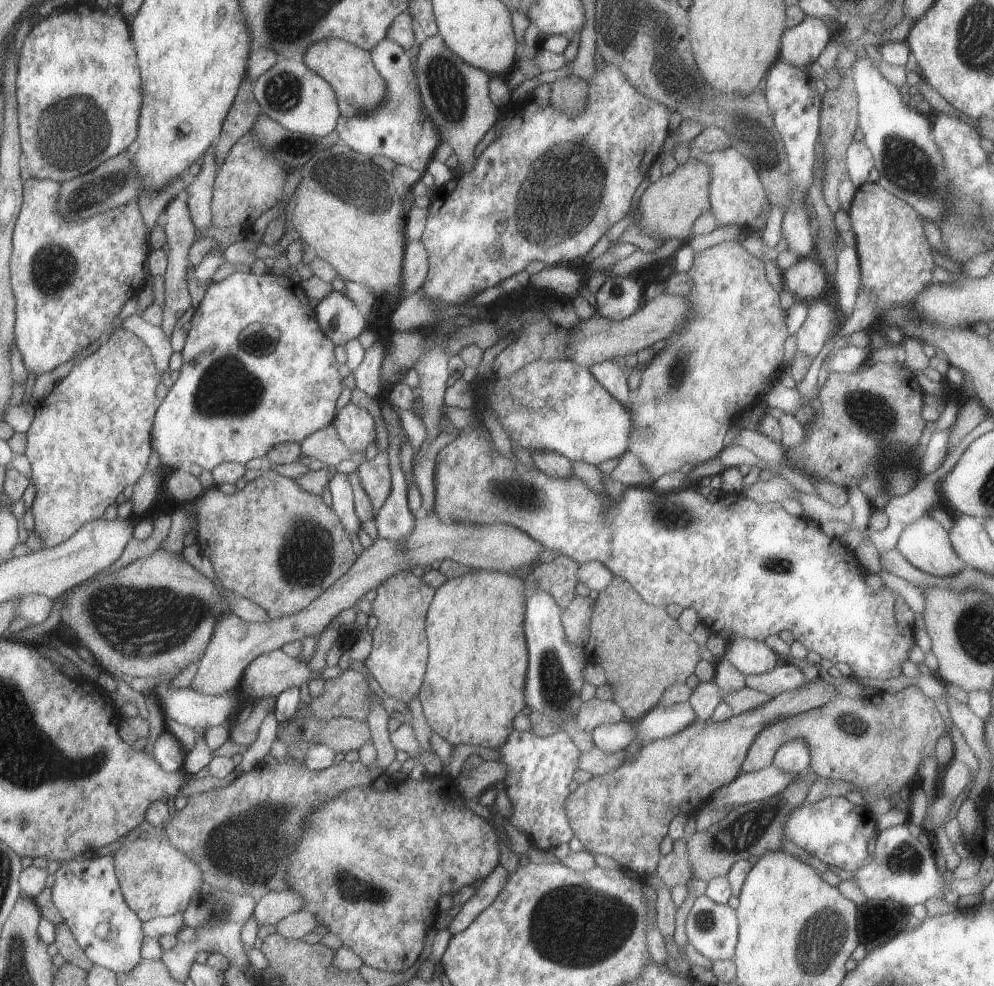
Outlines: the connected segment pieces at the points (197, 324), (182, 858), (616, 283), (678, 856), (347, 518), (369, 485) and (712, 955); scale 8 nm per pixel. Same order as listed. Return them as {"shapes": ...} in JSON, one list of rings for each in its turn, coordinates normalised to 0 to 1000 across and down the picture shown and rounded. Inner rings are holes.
{"shapes":[[[[249,273],[246,276],[234,276],[229,282],[226,282],[225,284],[219,285],[219,286],[213,286],[209,289],[209,293],[207,294],[203,306],[201,306],[199,312],[196,313],[195,319],[192,323],[193,327],[193,333],[191,333],[191,336],[188,337],[189,341],[186,345],[185,353],[182,355],[183,361],[184,361],[184,369],[180,375],[180,382],[179,385],[174,389],[173,392],[170,394],[169,400],[165,403],[165,406],[163,406],[161,412],[158,413],[158,417],[156,420],[155,425],[155,434],[153,435],[153,457],[156,457],[159,460],[161,472],[163,473],[163,476],[181,476],[181,475],[187,475],[188,473],[191,473],[191,471],[198,471],[199,473],[202,473],[205,477],[213,477],[214,475],[217,475],[220,471],[223,471],[224,469],[234,469],[237,471],[244,471],[246,472],[249,467],[256,467],[256,465],[266,465],[268,460],[270,460],[270,457],[273,454],[276,454],[279,450],[284,450],[287,448],[297,448],[300,450],[304,450],[306,446],[312,442],[312,440],[316,440],[319,436],[324,436],[324,434],[328,434],[328,432],[332,432],[332,430],[335,430],[336,425],[338,424],[337,416],[338,416],[338,408],[340,406],[340,402],[342,402],[342,399],[345,396],[344,390],[344,381],[342,381],[342,369],[340,365],[338,365],[337,359],[336,359],[336,352],[337,349],[324,337],[324,333],[322,333],[322,329],[320,329],[320,323],[318,323],[318,314],[312,310],[312,307],[310,306],[309,298],[306,296],[306,293],[303,291],[302,288],[296,287],[292,281],[289,281],[287,279],[280,280],[276,277],[272,276],[270,278],[254,278],[254,276]]],[[[169,849],[127,853],[115,866],[117,888],[119,889],[127,917],[141,930],[143,935],[159,930],[170,930],[185,925],[191,911],[199,909],[208,897],[203,892],[203,884],[197,874],[189,870],[183,862],[175,860]]],[[[614,280],[599,298],[601,318],[612,325],[628,325],[647,310],[648,292],[632,280]]],[[[689,849],[680,852],[676,863],[664,869],[661,886],[672,901],[678,901],[682,897],[695,898],[699,892],[692,872],[690,853]]],[[[336,481],[331,487],[331,496],[335,505],[334,517],[340,522],[350,541],[358,541],[363,531],[358,523],[356,497],[350,489],[350,481]]],[[[382,456],[374,467],[366,466],[361,470],[360,483],[366,499],[372,505],[376,519],[384,515],[394,497],[394,482],[390,469],[390,457]]],[[[709,907],[702,909],[690,933],[691,953],[698,962],[715,976],[738,974],[743,948],[743,935],[740,922],[733,918],[720,917]]]]}

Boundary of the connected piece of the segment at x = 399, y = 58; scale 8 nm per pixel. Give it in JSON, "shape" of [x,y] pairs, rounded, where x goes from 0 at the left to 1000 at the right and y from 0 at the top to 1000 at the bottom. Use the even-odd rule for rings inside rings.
{"shape":[[[390,38],[380,43],[372,51],[372,59],[374,59],[380,75],[388,83],[390,95],[384,101],[384,105],[378,112],[374,112],[372,116],[354,118],[354,120],[342,118],[337,132],[342,141],[354,152],[366,156],[366,158],[386,157],[398,166],[410,168],[427,176],[429,168],[433,162],[437,161],[439,150],[445,142],[443,142],[443,134],[441,134],[439,126],[431,118],[429,108],[425,102],[413,59],[409,56],[407,49]]]}

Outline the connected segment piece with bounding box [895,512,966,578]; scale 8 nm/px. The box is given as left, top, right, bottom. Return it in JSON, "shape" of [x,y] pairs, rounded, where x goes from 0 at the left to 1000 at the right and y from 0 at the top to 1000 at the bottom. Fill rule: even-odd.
{"shape":[[[930,520],[929,523],[913,531],[907,541],[900,554],[918,574],[928,578],[936,584],[943,584],[944,586],[954,586],[954,584],[962,584],[971,577],[971,571],[968,566],[962,562],[956,550],[955,540],[953,540],[948,532],[940,525]]]}

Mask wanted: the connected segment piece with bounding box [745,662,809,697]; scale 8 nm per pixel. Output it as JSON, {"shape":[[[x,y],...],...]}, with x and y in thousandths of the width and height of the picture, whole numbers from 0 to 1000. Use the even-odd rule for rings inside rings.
{"shape":[[[794,671],[788,675],[781,675],[771,683],[749,686],[751,697],[773,704],[775,707],[783,706],[789,701],[807,698],[813,692],[814,689],[807,684],[807,681]]]}

